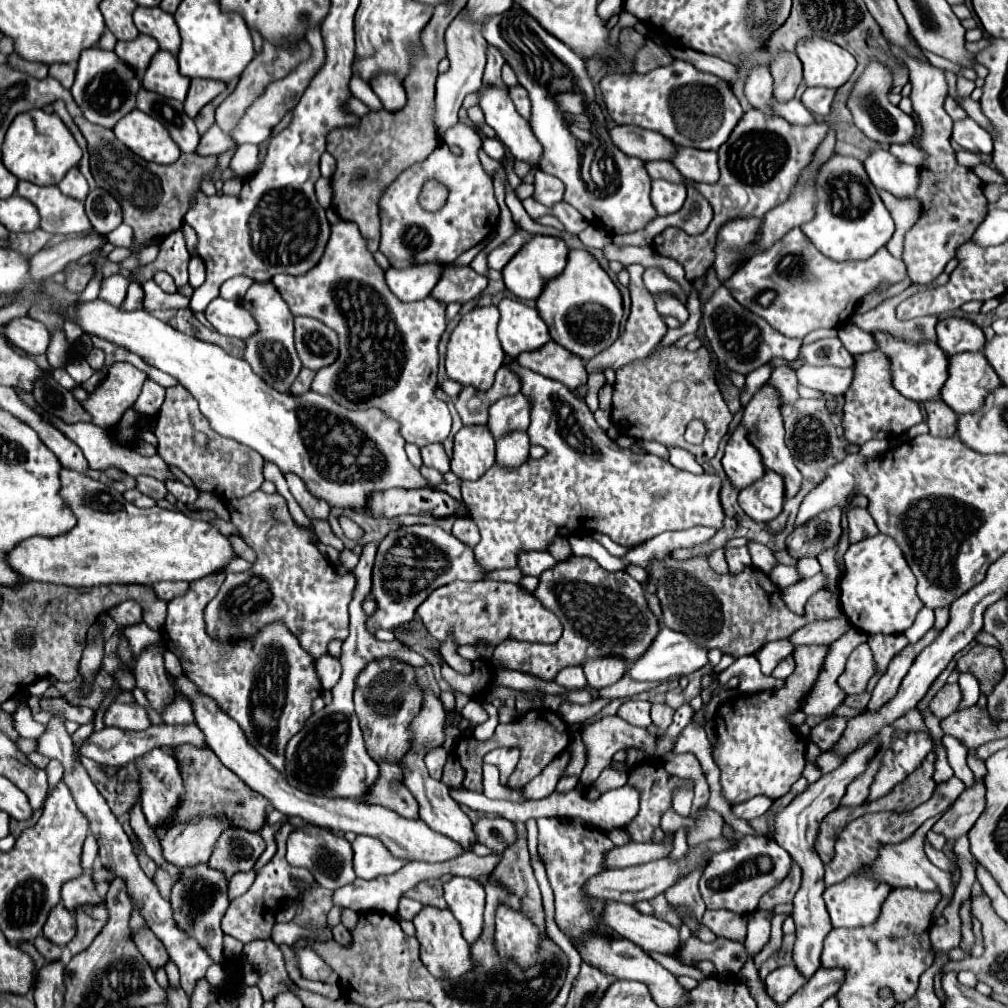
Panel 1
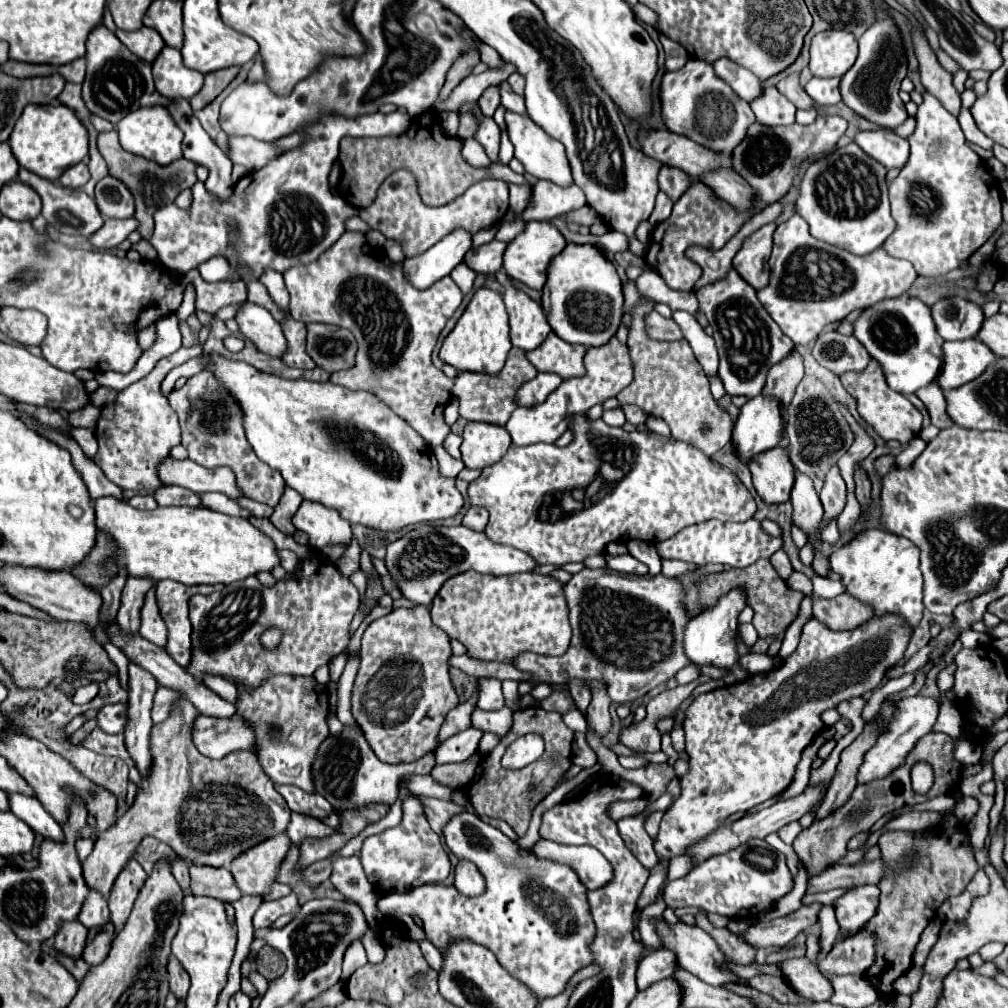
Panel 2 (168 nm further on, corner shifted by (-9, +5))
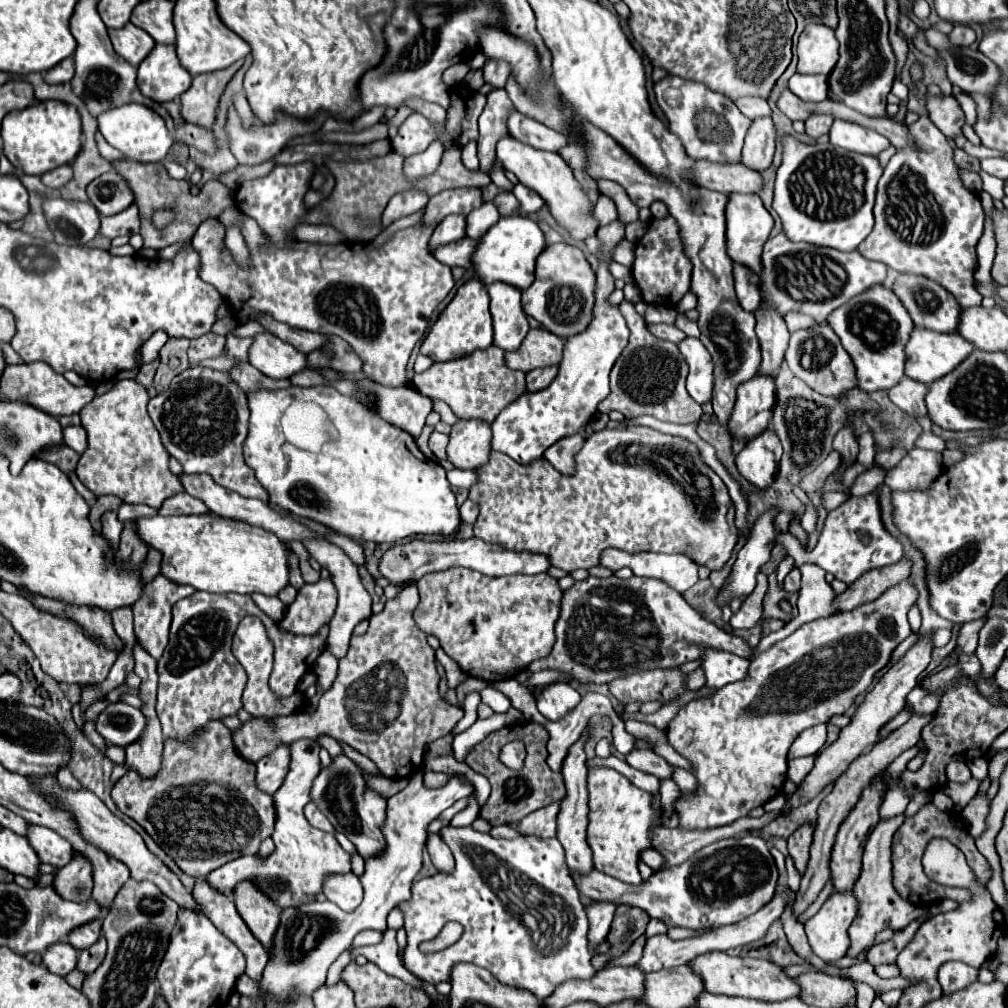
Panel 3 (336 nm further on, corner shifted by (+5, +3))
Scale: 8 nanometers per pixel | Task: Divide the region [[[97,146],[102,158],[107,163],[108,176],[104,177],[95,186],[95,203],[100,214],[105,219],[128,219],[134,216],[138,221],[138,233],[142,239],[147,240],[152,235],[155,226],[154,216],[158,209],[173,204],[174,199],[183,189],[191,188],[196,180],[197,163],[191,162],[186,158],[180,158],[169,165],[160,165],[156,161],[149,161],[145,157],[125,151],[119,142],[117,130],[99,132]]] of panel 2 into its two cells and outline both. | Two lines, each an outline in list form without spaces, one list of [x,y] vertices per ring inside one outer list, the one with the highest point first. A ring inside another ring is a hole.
[[[117,130],[99,132],[97,146],[102,158],[107,163],[108,174],[122,181],[134,196],[134,219],[138,221],[138,233],[147,240],[155,226],[154,216],[158,209],[173,204],[174,199],[183,189],[191,188],[196,180],[197,163],[180,158],[169,165],[160,165],[145,157],[125,151],[119,142]]]
[[[110,174],[95,186],[95,203],[105,219],[124,220],[135,213],[134,196],[122,181]]]

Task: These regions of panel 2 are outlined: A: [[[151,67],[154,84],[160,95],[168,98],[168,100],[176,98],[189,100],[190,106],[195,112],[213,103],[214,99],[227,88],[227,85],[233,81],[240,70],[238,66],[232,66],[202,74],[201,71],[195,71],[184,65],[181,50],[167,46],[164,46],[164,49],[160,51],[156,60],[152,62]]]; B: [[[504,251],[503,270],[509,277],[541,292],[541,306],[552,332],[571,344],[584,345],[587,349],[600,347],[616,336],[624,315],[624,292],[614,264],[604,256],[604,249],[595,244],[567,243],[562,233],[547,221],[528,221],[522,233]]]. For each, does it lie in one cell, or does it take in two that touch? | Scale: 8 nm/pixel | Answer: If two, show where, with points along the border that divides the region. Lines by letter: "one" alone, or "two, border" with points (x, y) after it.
A: two, border (204, 74), (201, 87), (188, 99)
B: two, border (567, 243), (549, 263), (541, 292)

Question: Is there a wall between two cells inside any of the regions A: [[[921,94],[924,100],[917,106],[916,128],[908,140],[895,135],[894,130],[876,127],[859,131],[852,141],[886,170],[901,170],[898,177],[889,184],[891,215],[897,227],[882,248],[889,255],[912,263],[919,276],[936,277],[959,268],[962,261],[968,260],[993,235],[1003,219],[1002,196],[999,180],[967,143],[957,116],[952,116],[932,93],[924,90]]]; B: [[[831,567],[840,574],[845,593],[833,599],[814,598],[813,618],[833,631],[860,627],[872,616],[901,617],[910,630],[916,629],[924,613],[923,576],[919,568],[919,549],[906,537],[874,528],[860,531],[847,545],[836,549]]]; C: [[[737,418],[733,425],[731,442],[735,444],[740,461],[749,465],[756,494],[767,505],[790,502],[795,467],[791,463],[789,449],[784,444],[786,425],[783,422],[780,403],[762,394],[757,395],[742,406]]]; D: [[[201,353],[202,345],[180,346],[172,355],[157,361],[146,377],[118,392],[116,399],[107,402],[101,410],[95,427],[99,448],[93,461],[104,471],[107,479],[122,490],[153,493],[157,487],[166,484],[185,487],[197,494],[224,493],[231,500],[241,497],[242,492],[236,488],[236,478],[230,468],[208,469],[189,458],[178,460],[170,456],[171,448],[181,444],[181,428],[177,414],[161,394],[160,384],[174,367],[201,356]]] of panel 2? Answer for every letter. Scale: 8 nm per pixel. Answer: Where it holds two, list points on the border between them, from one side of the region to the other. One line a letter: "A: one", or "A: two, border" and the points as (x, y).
A: two, border (907, 140), (909, 155), (904, 166), (900, 169)
B: two, border (845, 592), (867, 604), (874, 615)
C: two, border (784, 444), (760, 452), (749, 464)
D: two, border (169, 456), (164, 457), (156, 466), (156, 472), (162, 484)

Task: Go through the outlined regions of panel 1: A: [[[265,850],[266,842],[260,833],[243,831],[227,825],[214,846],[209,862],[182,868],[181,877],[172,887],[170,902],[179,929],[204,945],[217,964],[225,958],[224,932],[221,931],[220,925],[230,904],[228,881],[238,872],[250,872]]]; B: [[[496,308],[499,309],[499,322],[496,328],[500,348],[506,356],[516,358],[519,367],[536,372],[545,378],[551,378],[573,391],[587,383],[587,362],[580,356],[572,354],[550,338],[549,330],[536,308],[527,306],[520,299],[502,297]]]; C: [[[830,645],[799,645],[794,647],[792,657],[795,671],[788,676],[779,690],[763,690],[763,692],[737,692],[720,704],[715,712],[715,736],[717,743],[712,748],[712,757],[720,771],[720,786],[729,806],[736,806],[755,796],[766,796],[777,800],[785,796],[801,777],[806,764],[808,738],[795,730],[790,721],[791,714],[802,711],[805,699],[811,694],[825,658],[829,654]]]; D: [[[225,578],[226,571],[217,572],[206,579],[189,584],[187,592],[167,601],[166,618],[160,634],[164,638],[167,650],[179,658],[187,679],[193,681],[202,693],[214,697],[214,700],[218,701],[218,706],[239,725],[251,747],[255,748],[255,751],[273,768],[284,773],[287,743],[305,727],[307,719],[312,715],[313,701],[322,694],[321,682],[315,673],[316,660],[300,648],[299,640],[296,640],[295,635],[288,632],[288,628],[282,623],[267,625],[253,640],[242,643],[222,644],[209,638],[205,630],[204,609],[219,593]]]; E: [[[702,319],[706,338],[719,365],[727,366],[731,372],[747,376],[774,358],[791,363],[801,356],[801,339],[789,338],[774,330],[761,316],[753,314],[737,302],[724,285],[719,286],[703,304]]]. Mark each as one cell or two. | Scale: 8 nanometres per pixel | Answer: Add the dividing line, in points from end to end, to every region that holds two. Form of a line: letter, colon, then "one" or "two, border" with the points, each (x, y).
A: two, border (207, 864), (219, 871), (228, 880)
B: two, border (551, 340), (536, 349), (523, 351), (515, 357)
C: one
D: one
E: one

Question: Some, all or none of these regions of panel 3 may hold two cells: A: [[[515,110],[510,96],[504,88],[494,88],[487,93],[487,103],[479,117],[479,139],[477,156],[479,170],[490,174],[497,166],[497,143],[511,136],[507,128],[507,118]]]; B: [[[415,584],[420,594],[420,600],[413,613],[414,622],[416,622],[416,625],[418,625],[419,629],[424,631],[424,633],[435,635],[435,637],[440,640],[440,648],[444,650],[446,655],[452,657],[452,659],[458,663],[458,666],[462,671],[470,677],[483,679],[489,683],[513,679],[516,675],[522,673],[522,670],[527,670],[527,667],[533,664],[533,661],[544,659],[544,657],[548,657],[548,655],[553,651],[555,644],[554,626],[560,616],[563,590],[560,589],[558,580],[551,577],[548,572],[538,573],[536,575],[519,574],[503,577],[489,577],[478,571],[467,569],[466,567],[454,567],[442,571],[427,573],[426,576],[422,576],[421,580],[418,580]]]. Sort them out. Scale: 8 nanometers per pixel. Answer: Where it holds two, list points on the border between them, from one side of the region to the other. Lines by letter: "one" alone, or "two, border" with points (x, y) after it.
A: one
B: one

